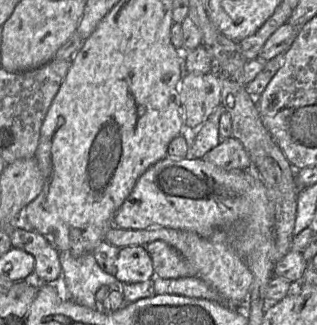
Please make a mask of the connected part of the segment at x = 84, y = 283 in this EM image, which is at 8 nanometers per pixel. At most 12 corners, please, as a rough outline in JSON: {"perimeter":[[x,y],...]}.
{"perimeter":[[61,251],[64,296],[96,308],[97,290],[121,283],[93,253]]}

